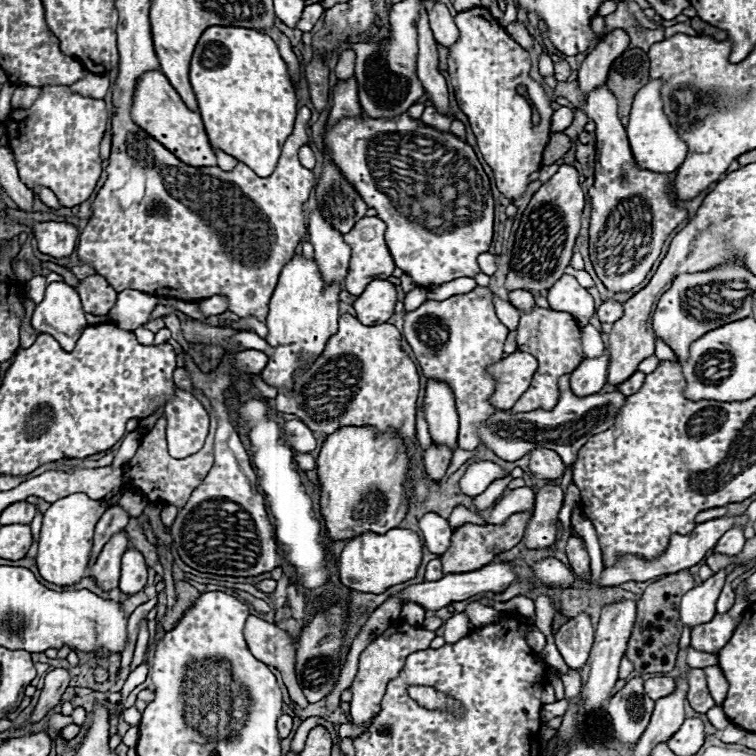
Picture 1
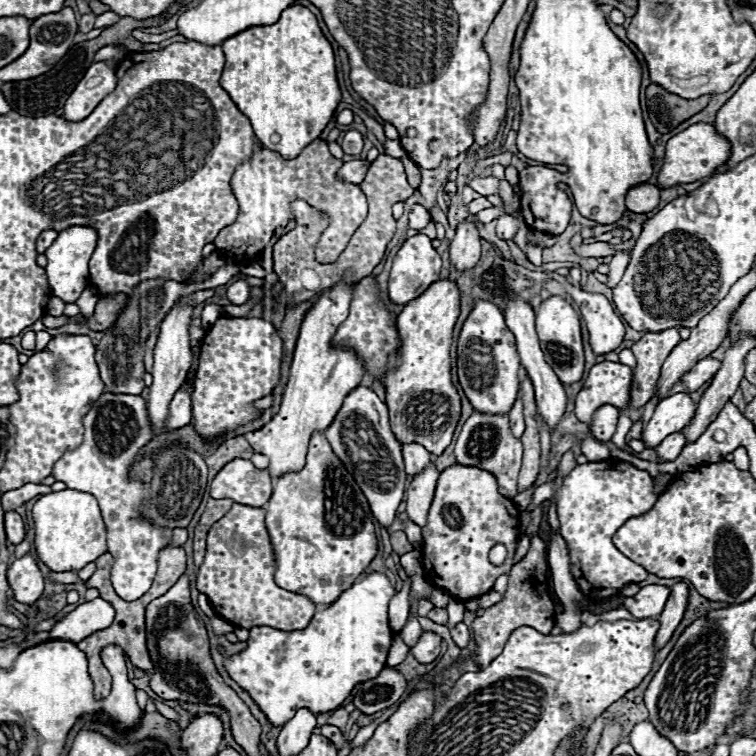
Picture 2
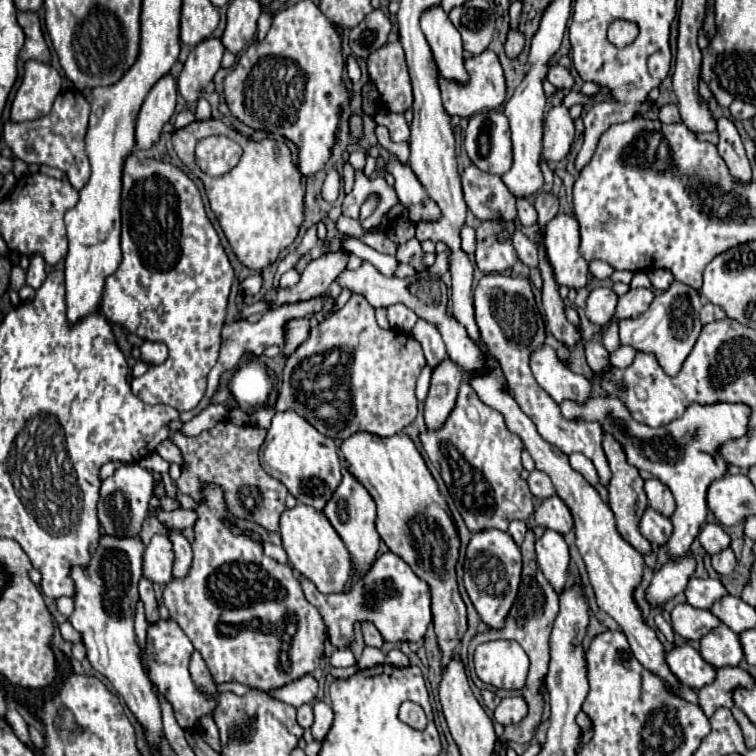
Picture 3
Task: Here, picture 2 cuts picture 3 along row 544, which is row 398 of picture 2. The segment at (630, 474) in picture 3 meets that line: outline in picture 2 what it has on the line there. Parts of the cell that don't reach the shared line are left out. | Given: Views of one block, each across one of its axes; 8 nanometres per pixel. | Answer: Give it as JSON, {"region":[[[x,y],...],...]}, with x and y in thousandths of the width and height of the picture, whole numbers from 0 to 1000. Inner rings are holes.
{"region":[[[884,434],[876,439],[854,439],[847,450],[839,452],[836,466],[844,481],[839,487],[839,508],[833,519],[836,529],[831,540],[847,540],[865,524],[876,481],[897,452],[899,452],[897,434]]]}

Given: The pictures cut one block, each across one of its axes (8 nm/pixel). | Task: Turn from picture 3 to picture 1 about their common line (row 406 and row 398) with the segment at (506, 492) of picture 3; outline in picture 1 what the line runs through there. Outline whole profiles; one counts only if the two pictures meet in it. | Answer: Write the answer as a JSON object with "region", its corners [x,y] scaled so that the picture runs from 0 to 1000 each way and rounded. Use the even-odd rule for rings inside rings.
{"region":[[[630,378],[619,389],[603,389],[603,392],[595,392],[590,397],[563,397],[556,407],[537,413],[532,442],[534,442],[537,452],[545,458],[548,471],[558,487],[558,495],[566,503],[590,505],[601,521],[607,552],[606,593],[611,593],[611,595],[632,593],[635,590],[635,577],[632,577],[635,561],[659,545],[648,534],[648,526],[656,519],[656,500],[643,487],[667,474],[667,450],[672,444],[672,434],[653,415],[648,381]]]}

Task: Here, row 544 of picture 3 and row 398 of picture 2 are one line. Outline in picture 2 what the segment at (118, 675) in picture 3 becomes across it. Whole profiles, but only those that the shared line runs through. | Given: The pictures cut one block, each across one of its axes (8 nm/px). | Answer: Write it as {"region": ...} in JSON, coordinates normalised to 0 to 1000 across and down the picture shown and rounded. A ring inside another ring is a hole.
{"region":[[[138,519],[111,550],[111,582],[103,593],[87,595],[71,614],[69,630],[85,638],[87,646],[122,653],[135,675],[143,701],[143,730],[151,735],[148,775],[164,794],[183,794],[196,783],[206,762],[206,735],[222,720],[228,701],[206,698],[183,677],[196,640],[169,632],[169,619],[177,614],[180,598],[193,590],[204,571],[198,569],[193,529],[188,524],[156,524]]]}

